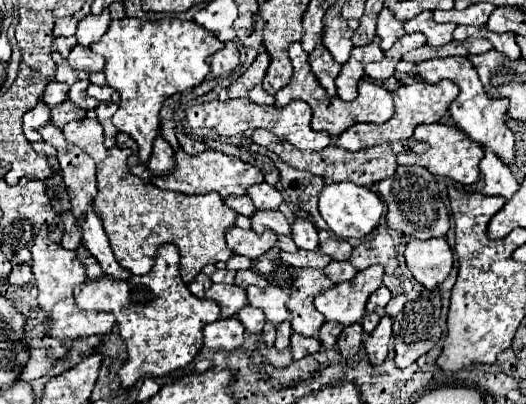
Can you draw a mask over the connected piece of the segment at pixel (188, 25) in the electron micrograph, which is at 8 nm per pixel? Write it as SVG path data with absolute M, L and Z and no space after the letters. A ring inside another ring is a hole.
M122 18L112 20L108 32L90 48L106 58L104 74L108 86L120 92L120 108L112 116L114 126L136 140L140 160L148 162L152 142L160 132L158 114L164 100L170 94L198 86L210 72L208 58L222 48L222 42L210 30L188 20L164 18L144 22L140 18Z

